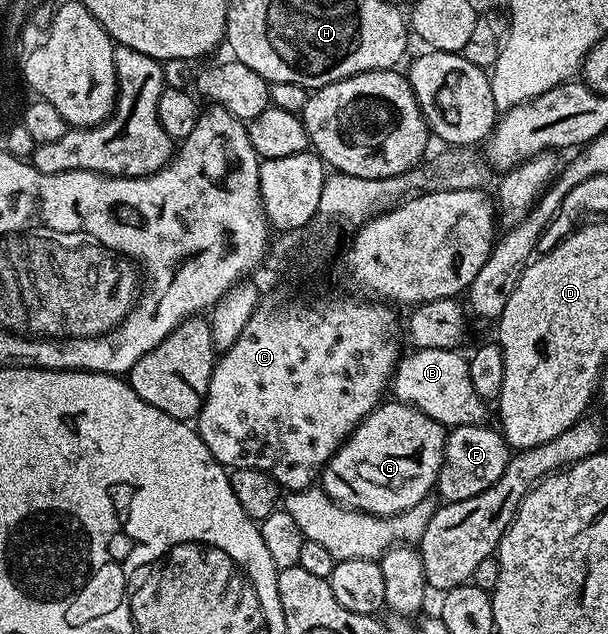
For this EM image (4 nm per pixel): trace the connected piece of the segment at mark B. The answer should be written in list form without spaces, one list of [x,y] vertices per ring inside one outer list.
[[[416,349],[408,354],[408,357],[406,354],[395,366],[395,376],[391,379],[389,389],[394,400],[404,401],[407,405],[417,407],[431,419],[440,421],[445,427],[481,425],[488,420],[488,402],[484,401],[482,395],[475,389],[473,379],[469,375],[469,363],[464,354],[459,354],[455,349]]]

